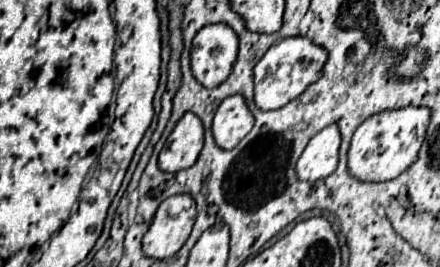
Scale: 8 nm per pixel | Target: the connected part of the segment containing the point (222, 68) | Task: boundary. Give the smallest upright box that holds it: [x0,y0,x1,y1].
[190,26,238,88]

